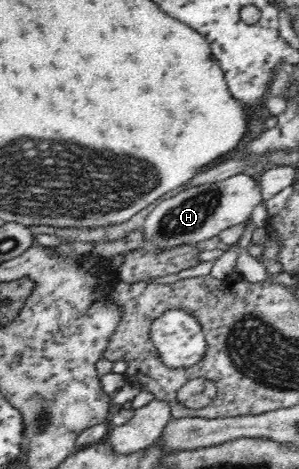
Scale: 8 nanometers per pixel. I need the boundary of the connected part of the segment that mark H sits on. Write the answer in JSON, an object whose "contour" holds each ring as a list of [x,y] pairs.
{"contour":[[[244,172],[211,183],[189,188],[183,186],[164,200],[156,202],[155,208],[149,212],[142,226],[146,238],[142,248],[163,250],[179,244],[196,244],[201,240],[209,240],[217,237],[226,228],[247,220],[255,207],[264,203],[258,179]]]}

